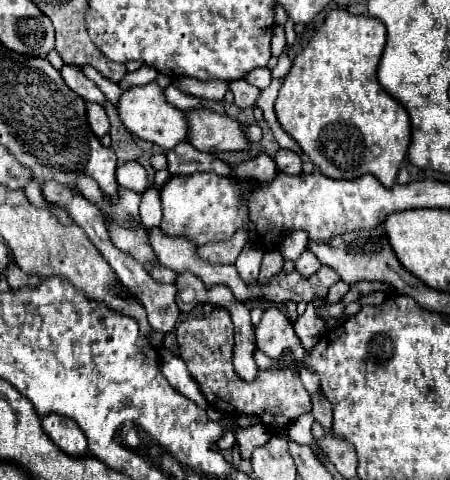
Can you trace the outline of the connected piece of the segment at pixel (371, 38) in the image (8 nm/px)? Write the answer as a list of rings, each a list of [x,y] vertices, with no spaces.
[[[348,10],[328,12],[324,24],[310,38],[308,46],[294,58],[286,74],[278,100],[276,116],[280,126],[300,144],[302,152],[328,178],[354,180],[362,174],[372,174],[382,186],[392,188],[404,156],[410,146],[410,118],[402,104],[398,104],[378,82],[376,70],[386,46],[386,26],[372,16],[356,16]]]

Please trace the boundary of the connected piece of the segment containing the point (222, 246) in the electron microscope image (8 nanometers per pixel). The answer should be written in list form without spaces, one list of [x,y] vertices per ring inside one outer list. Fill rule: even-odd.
[[[238,230],[230,240],[218,244],[204,244],[200,246],[200,256],[212,264],[235,264],[236,256],[240,254],[244,244],[248,242],[248,230]]]

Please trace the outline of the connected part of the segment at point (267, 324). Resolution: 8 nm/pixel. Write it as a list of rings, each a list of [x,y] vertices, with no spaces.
[[[266,308],[260,322],[254,326],[256,346],[270,358],[278,358],[282,350],[298,350],[300,340],[294,334],[294,328],[288,316],[280,308]]]

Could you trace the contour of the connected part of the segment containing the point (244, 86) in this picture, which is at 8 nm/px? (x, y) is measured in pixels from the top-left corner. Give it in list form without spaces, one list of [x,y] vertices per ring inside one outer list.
[[[236,80],[236,82],[232,82],[232,84],[230,84],[230,90],[232,90],[232,94],[234,94],[234,104],[236,104],[238,108],[250,108],[250,106],[254,106],[254,102],[256,102],[256,98],[258,98],[258,94],[260,94],[260,90],[254,88],[252,84],[248,84],[246,80]]]

